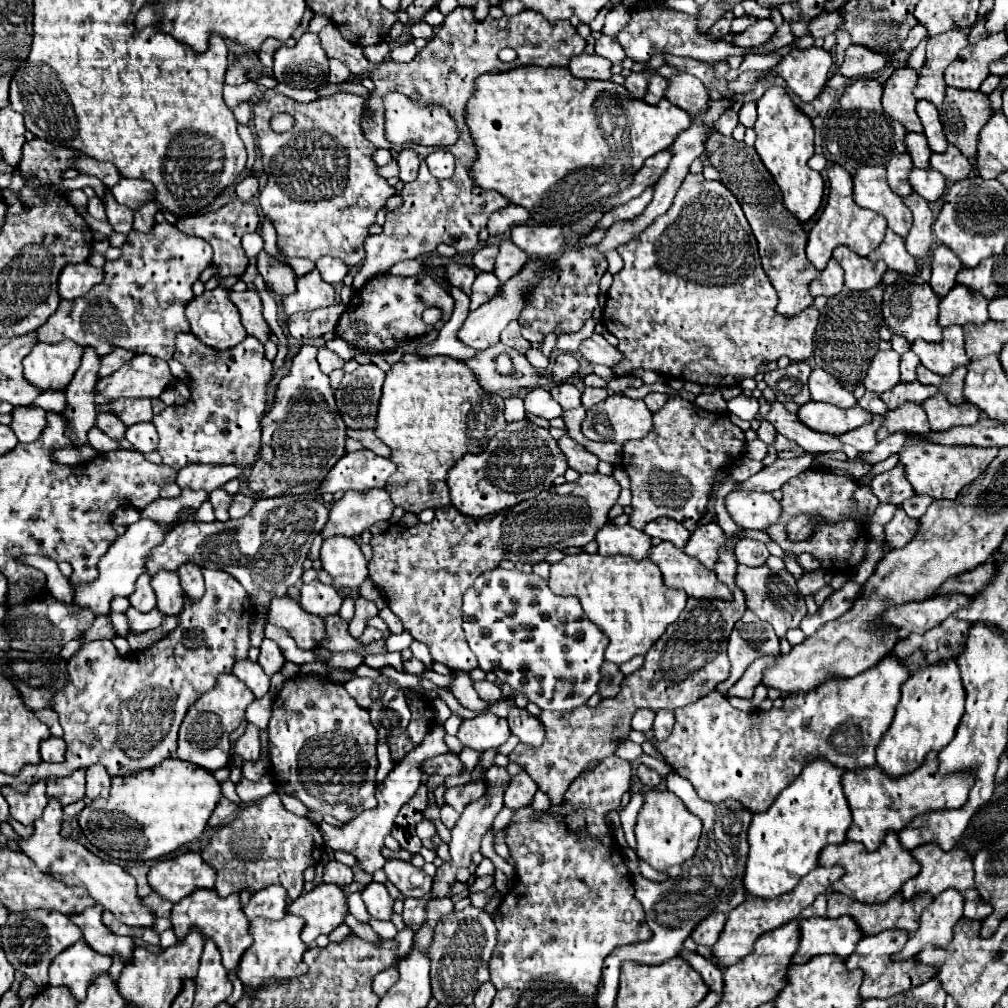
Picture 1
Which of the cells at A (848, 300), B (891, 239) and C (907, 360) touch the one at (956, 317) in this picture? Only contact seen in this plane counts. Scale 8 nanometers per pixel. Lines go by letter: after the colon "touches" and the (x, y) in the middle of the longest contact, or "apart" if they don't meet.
A: apart
B: apart
C: apart

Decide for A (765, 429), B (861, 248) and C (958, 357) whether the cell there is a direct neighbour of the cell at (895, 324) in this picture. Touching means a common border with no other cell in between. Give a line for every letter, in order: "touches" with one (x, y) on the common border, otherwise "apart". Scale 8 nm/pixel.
A: apart
B: apart
C: touches (930, 341)

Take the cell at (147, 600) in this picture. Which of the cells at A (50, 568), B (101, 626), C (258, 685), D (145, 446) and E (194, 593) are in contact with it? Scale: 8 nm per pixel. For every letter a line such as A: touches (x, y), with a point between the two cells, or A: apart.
A: apart
B: apart
C: apart
D: apart
E: apart

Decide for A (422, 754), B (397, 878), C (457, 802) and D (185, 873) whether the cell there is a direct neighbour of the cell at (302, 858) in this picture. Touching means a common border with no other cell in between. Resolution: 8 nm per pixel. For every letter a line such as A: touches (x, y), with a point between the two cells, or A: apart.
A: touches (323, 839)
B: apart
C: apart
D: touches (209, 866)

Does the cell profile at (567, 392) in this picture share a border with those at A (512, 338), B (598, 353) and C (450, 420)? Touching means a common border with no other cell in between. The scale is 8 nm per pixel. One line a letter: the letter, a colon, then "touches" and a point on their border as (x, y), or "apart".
A: apart
B: apart
C: apart

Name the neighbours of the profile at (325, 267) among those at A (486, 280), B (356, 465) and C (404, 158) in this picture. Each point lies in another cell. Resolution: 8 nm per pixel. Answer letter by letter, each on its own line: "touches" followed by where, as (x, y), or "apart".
A: apart
B: apart
C: apart

